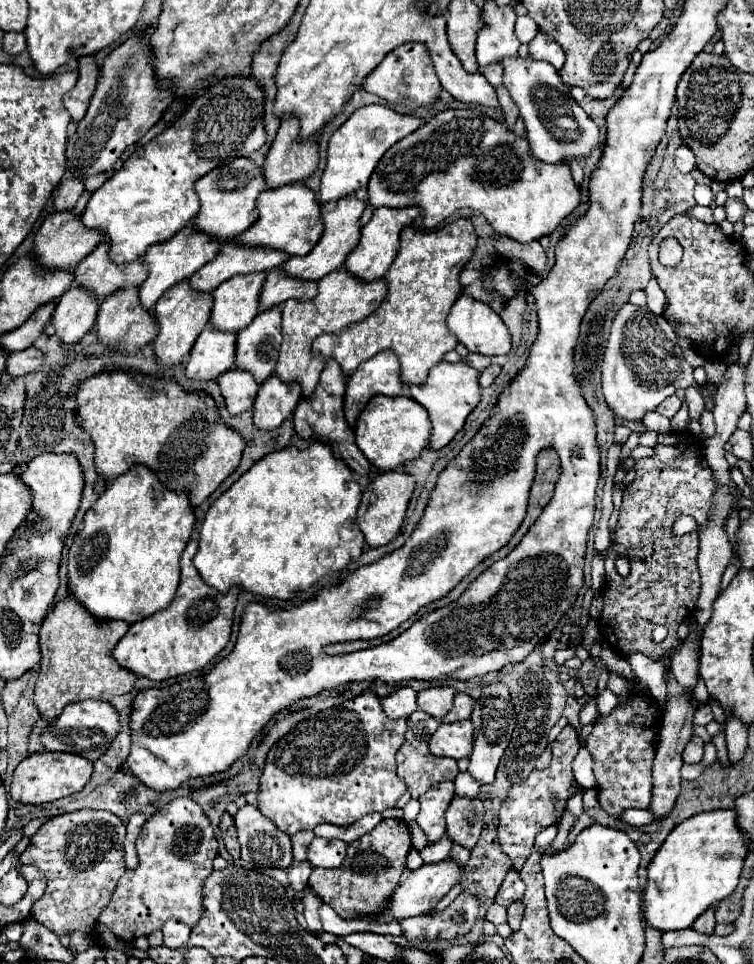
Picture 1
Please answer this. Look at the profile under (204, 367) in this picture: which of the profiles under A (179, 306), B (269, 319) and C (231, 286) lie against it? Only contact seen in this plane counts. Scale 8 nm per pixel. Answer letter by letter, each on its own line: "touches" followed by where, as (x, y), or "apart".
A: touches (195, 342)
B: touches (235, 349)
C: touches (221, 330)

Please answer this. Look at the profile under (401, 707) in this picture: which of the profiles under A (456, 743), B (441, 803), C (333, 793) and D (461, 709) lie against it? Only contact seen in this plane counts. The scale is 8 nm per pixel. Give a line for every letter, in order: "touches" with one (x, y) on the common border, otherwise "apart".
A: apart
B: apart
C: touches (385, 712)
D: apart

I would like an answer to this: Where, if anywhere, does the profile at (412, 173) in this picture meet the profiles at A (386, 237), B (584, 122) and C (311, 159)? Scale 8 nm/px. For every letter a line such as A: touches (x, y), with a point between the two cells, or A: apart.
A: touches (400, 208)
B: touches (539, 158)
C: apart

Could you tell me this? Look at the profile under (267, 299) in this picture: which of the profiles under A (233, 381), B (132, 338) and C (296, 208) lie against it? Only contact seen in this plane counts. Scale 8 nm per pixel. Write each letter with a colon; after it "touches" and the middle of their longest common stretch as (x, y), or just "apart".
A: apart
B: apart
C: apart

